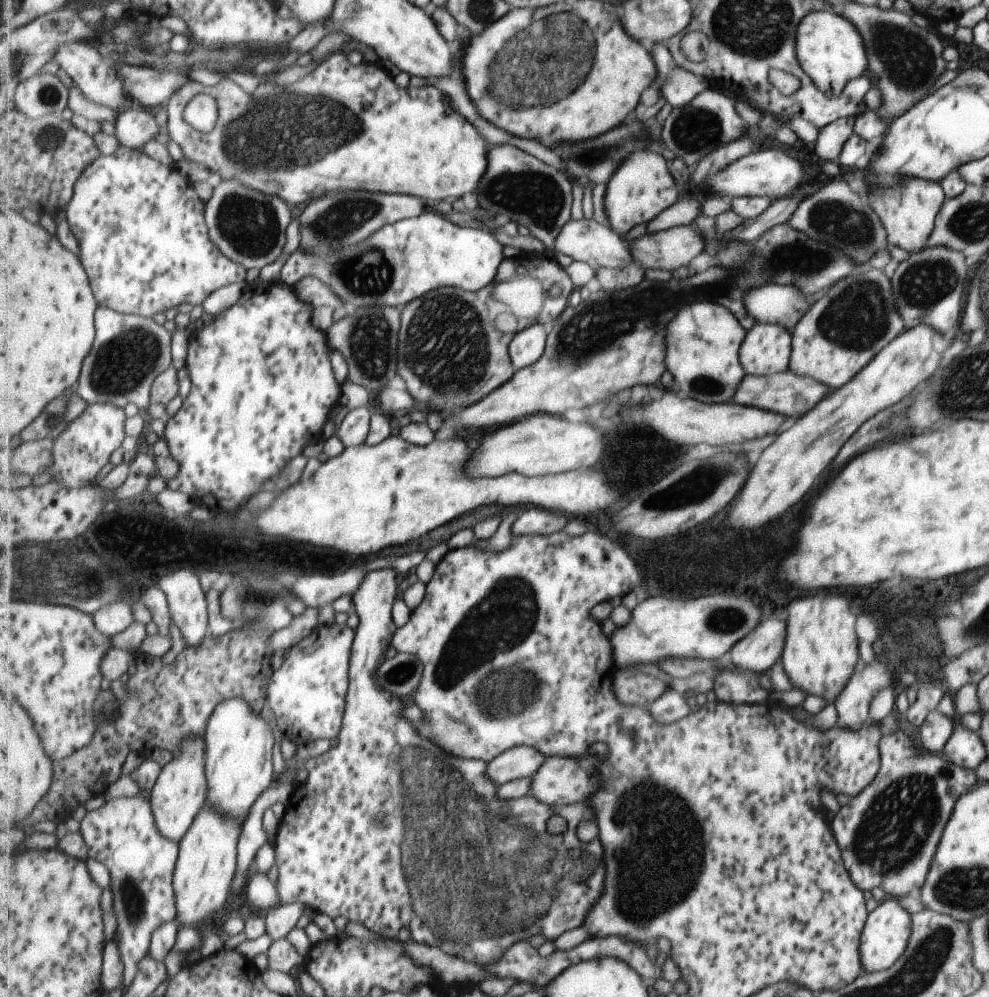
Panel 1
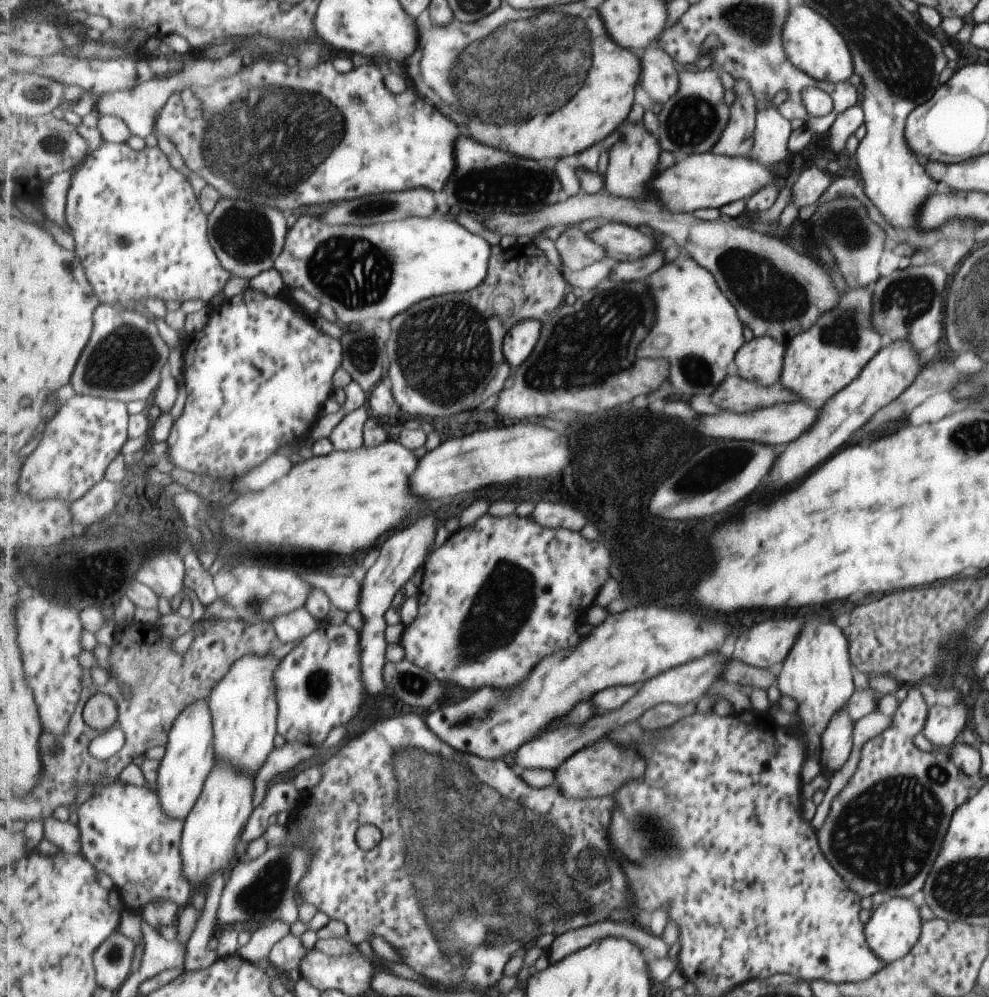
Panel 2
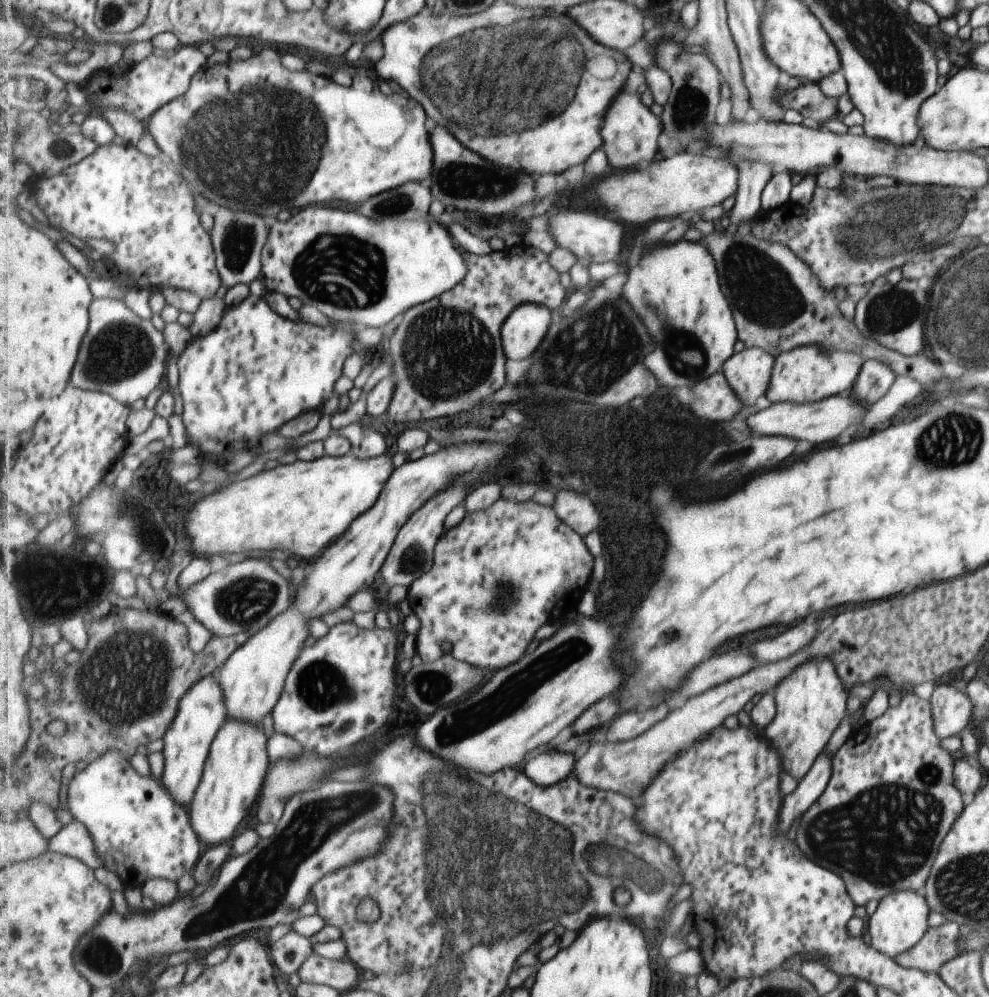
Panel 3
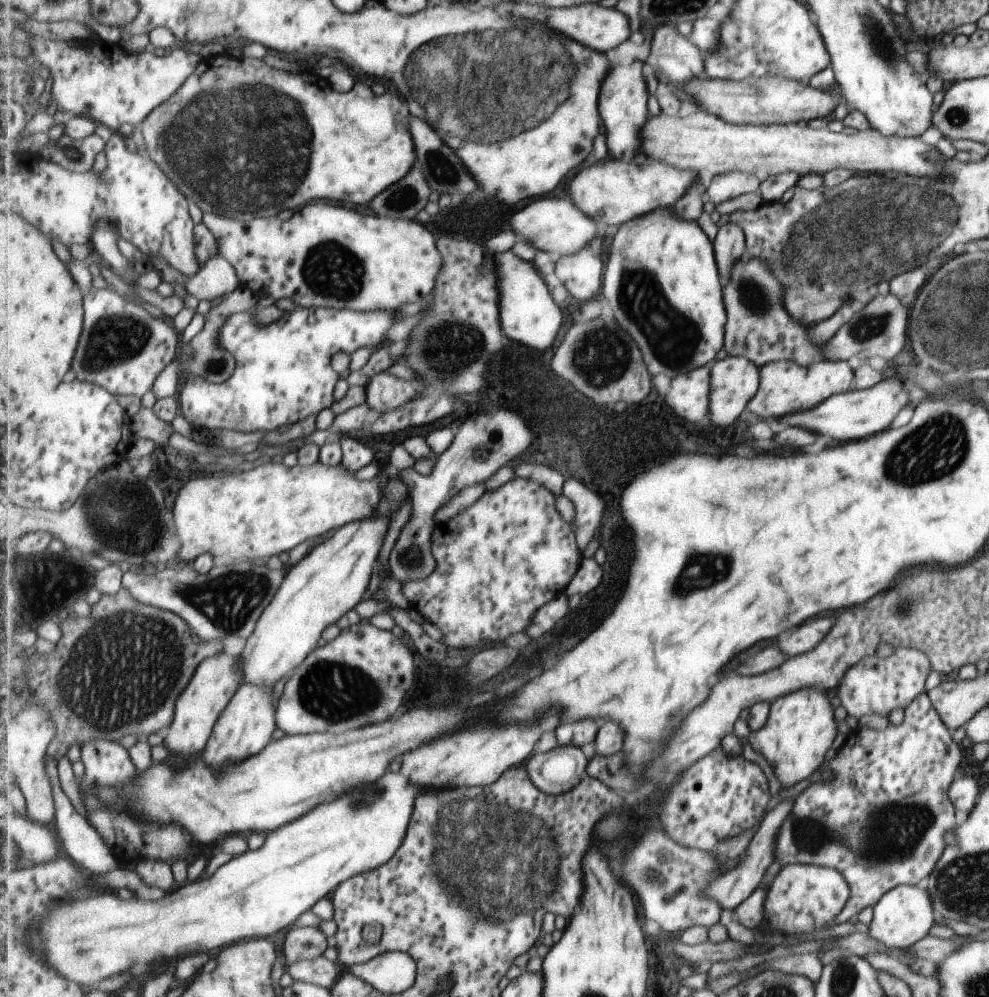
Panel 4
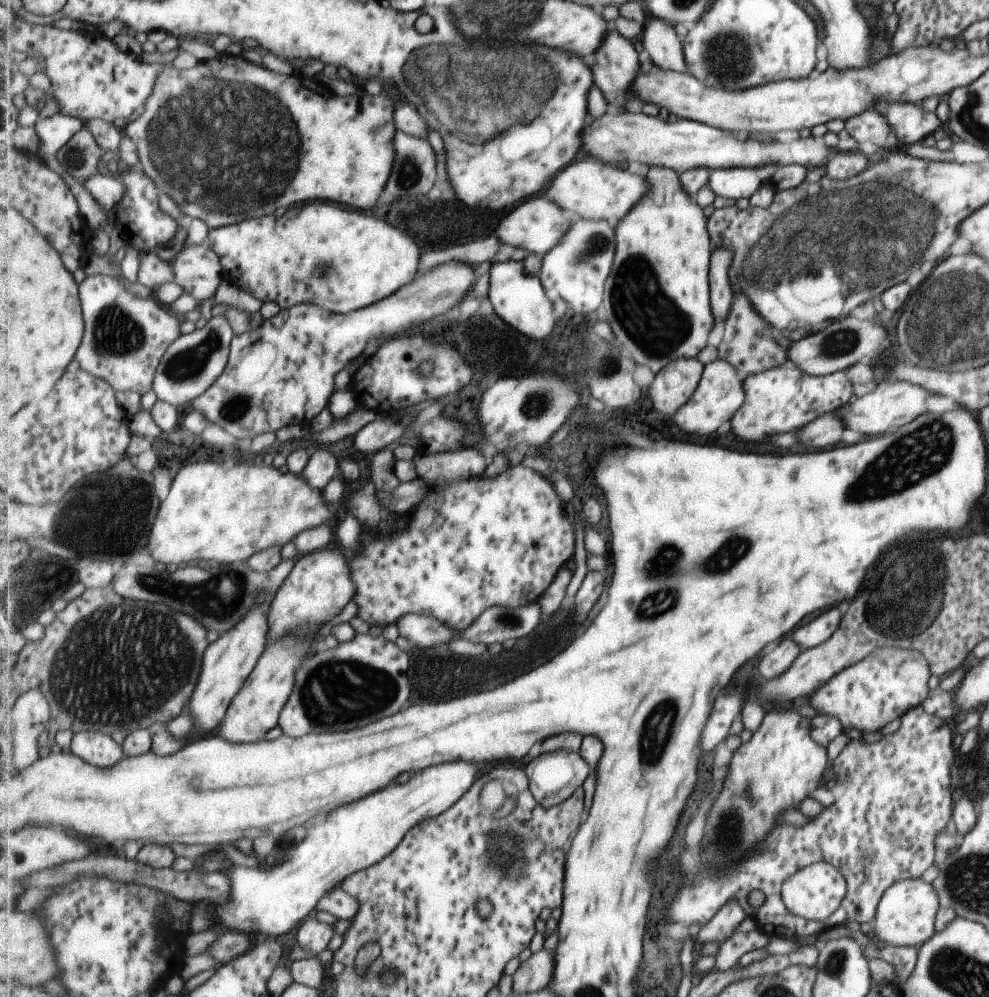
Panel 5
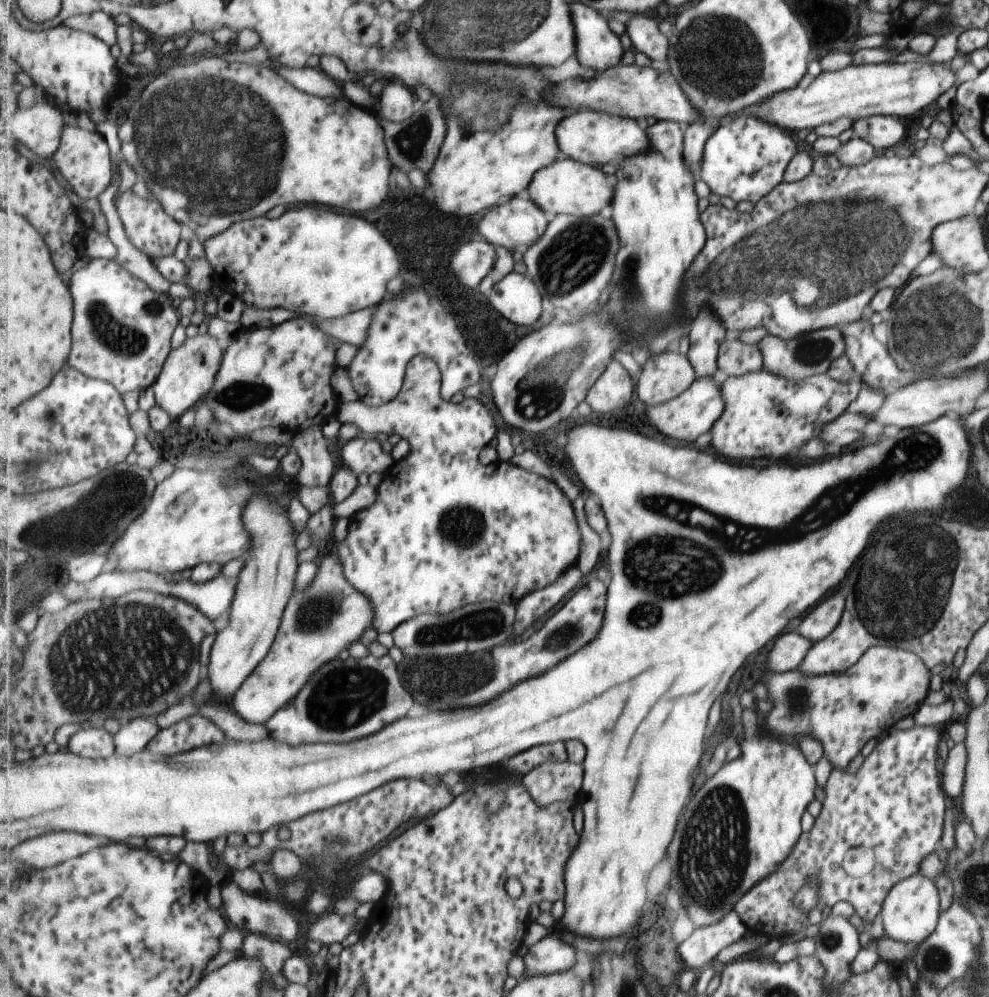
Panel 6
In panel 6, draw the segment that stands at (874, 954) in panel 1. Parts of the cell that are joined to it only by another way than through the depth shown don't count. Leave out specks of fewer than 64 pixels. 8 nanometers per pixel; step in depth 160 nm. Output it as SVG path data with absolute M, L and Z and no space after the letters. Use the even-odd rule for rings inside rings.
M916 873L907 879L899 880L886 896L881 912L883 936L903 944L920 944L931 935L931 932L934 932L935 922L938 922L937 916L939 916L937 890L933 882L927 880L927 876Z

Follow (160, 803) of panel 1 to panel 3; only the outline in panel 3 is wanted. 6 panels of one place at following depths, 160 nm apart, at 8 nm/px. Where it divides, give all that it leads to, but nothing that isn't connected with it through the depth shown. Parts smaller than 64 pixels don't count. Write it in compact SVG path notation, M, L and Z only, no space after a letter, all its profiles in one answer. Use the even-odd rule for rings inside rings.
M218 673L207 675L183 696L178 715L163 738L166 768L161 782L179 804L191 804L198 792L211 747L228 719L225 697Z

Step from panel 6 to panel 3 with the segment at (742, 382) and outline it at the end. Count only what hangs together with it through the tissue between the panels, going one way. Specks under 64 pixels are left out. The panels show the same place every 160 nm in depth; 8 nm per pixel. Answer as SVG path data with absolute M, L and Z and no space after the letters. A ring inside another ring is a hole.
M818 345L795 347L790 351L783 351L774 357L769 388L765 398L771 403L789 401L790 403L812 403L849 392L858 379L863 360L857 353L847 351L822 352Z

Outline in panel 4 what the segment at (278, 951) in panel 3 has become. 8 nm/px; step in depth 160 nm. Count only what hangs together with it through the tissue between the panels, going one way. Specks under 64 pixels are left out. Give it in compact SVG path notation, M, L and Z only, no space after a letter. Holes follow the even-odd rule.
M295 927L290 929L283 943L286 967L325 954L328 949L327 937L319 927Z

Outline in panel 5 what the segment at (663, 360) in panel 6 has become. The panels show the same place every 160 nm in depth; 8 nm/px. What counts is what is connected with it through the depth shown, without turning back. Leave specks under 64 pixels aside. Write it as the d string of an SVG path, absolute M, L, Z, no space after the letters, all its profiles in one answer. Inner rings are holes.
M695 358L669 361L646 389L654 408L673 416L685 406L697 390L703 364Z

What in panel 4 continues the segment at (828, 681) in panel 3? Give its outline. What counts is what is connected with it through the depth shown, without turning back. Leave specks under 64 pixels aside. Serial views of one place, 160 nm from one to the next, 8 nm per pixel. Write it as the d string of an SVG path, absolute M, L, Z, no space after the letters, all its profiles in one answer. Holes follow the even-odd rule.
M821 687L799 689L775 699L770 704L765 724L748 734L746 742L771 766L780 790L811 776L821 766L823 754L835 738L831 706L823 691Z

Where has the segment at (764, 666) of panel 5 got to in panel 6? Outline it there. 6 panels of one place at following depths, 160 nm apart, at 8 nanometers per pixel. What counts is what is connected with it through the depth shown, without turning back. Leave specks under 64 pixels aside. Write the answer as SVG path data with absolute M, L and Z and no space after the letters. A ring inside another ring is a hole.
M787 632L779 636L779 640L775 640L767 658L769 670L783 674L783 672L797 669L809 646L811 642L807 638L801 638L797 632Z

